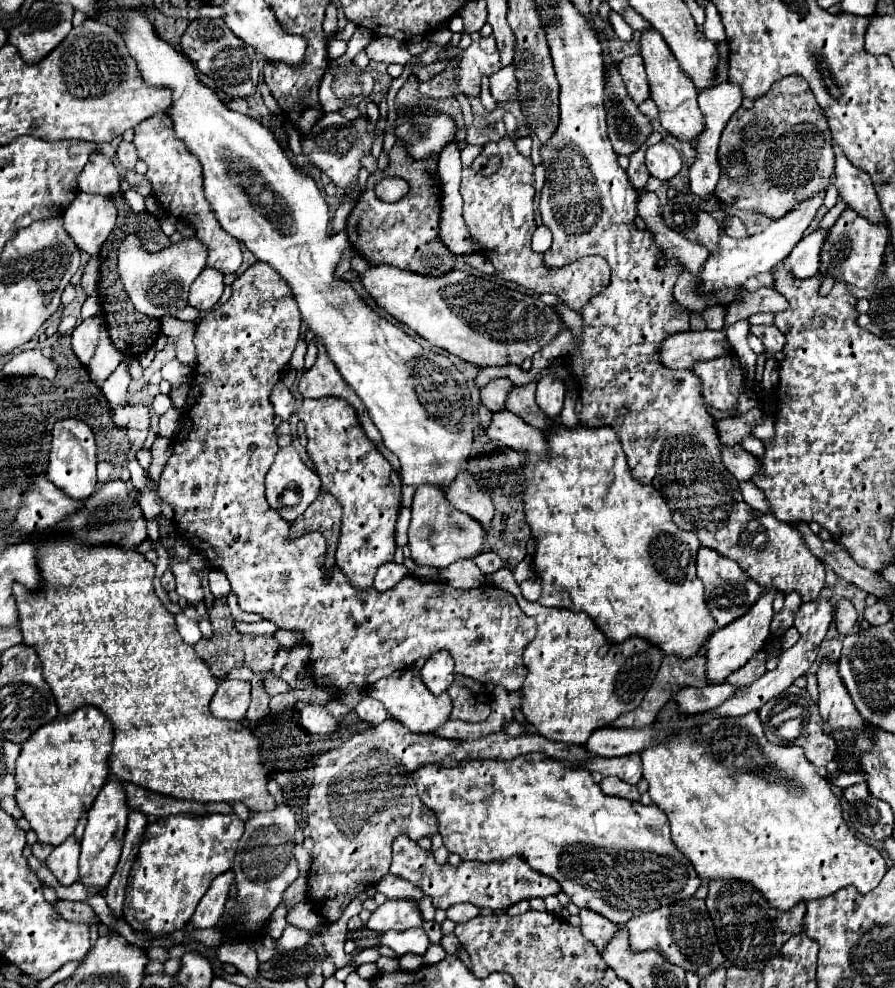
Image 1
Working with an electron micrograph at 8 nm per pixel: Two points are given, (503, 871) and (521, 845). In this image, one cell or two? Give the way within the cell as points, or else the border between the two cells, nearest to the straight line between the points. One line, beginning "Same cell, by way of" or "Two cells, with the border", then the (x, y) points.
Two cells, with the border (461, 861), (493, 863), (508, 860), (513, 856), (519, 856), (533, 870), (542, 872), (547, 876), (552, 876), (557, 880), (561, 885), (562, 891)

